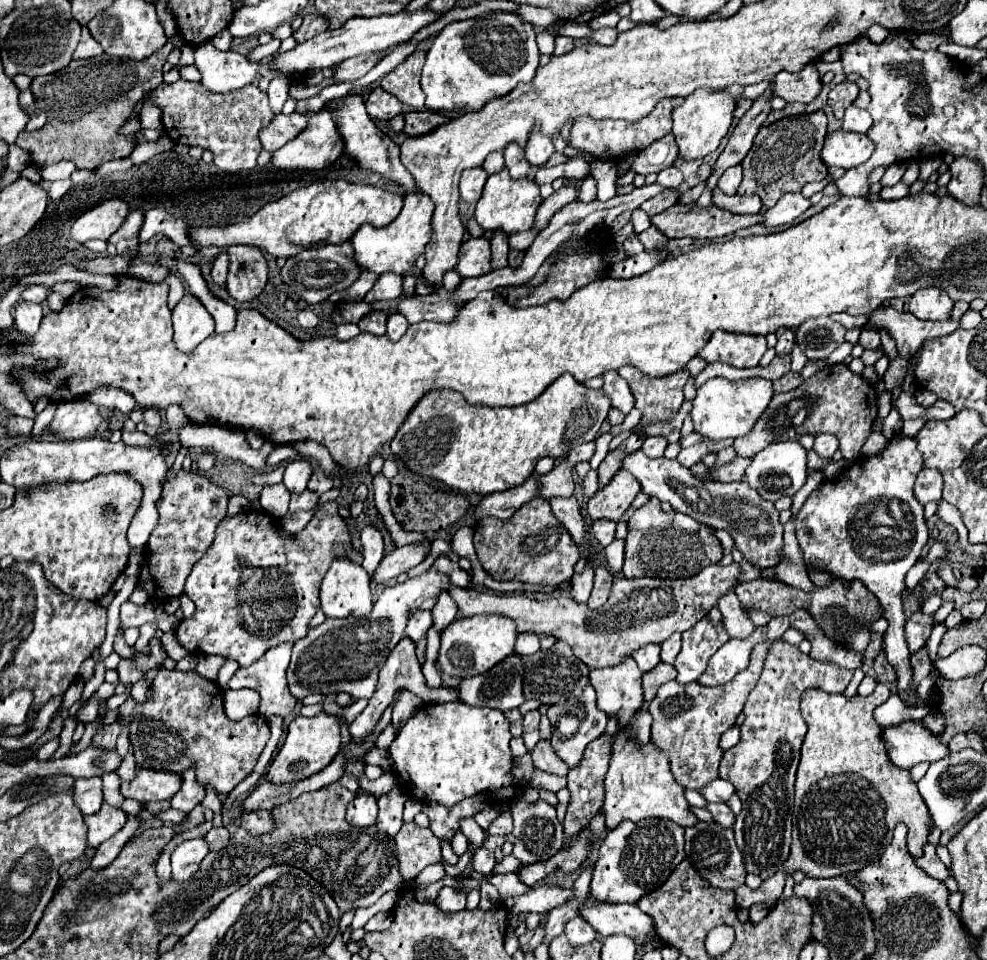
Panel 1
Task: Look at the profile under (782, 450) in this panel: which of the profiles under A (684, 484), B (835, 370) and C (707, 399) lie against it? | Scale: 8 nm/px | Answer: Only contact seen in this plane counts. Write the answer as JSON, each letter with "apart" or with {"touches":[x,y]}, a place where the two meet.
{"A":{"touches":[757,491]},"B":{"touches":[774,442]},"C":"apart"}

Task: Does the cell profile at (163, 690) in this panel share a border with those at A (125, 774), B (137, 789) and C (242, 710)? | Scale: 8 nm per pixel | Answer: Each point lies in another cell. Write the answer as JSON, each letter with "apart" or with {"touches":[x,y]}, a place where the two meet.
{"A":{"touches":[135,757]},"B":{"touches":[159,770]},"C":{"touches":[228,717]}}

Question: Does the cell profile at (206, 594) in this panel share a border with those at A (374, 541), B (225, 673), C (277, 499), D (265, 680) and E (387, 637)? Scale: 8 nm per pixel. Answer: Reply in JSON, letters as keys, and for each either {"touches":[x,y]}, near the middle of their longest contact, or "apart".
{"A":{"touches":[361,555]},"B":{"touches":[234,661]},"C":{"touches":[270,516]},"D":{"touches":[265,652]},"E":{"touches":[301,637]}}

